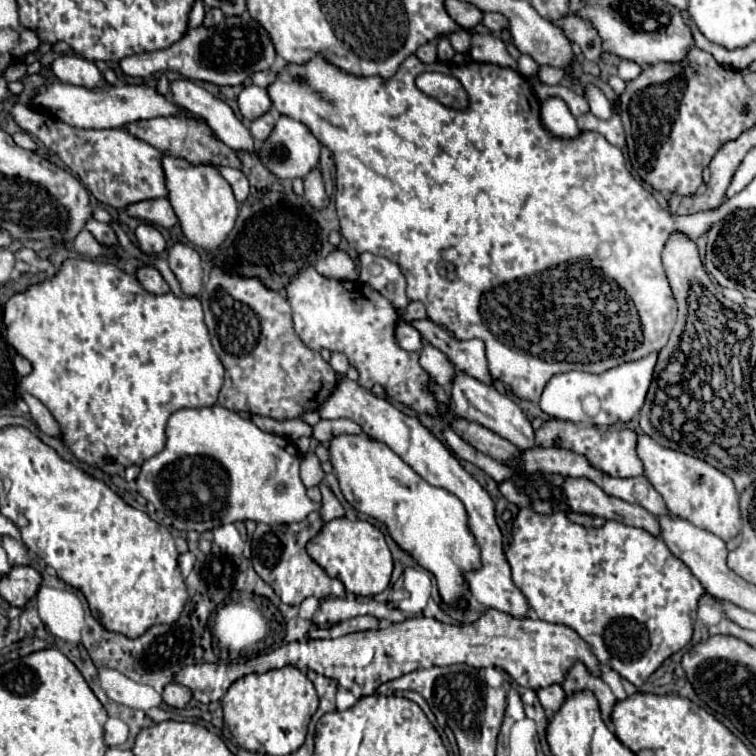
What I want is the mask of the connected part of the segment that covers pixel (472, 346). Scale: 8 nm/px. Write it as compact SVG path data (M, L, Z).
M413 320L409 322L413 328L419 328L419 334L423 336L425 342L433 344L439 348L457 370L467 372L469 376L491 384L491 374L487 370L487 360L485 360L485 346L481 340L457 340L453 338L445 328L433 324L431 320Z

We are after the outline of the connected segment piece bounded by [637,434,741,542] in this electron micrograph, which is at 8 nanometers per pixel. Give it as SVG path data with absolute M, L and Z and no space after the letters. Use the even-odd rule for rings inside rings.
M641 434L637 454L645 464L645 476L653 484L653 488L663 496L669 514L679 516L693 526L707 530L719 536L723 542L729 542L741 532L741 516L739 516L739 494L731 484L731 478L709 466L707 462L687 456L683 452L675 452L659 446L653 438Z

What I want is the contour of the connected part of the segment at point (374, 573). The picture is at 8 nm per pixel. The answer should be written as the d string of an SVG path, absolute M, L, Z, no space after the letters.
M337 518L323 524L321 532L307 544L307 552L331 578L341 580L345 584L345 590L351 594L375 596L381 594L391 582L391 550L387 548L381 530L365 520L351 522L347 518Z

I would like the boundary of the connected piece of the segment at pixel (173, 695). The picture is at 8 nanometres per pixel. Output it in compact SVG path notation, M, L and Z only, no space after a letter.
M175 682L167 684L161 696L163 696L163 702L173 708L185 708L185 704L191 700L191 692L187 692L185 686L175 684Z

